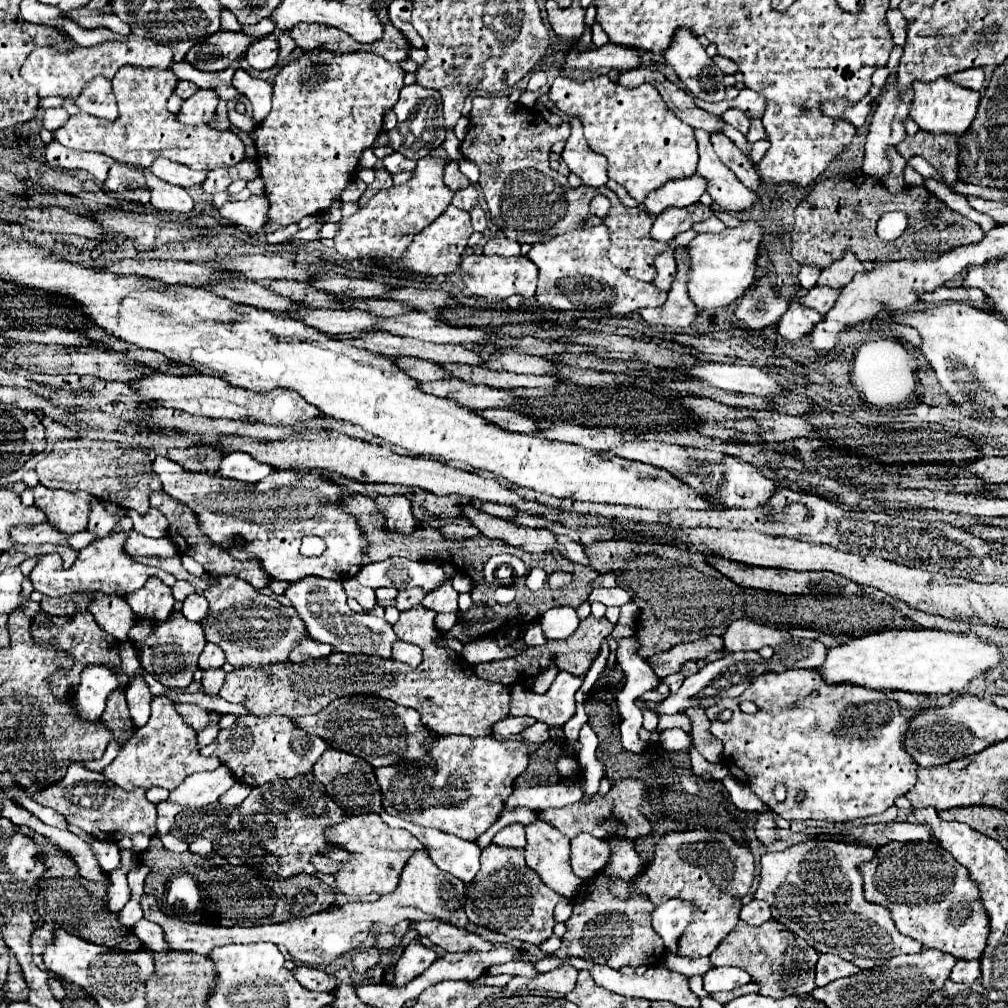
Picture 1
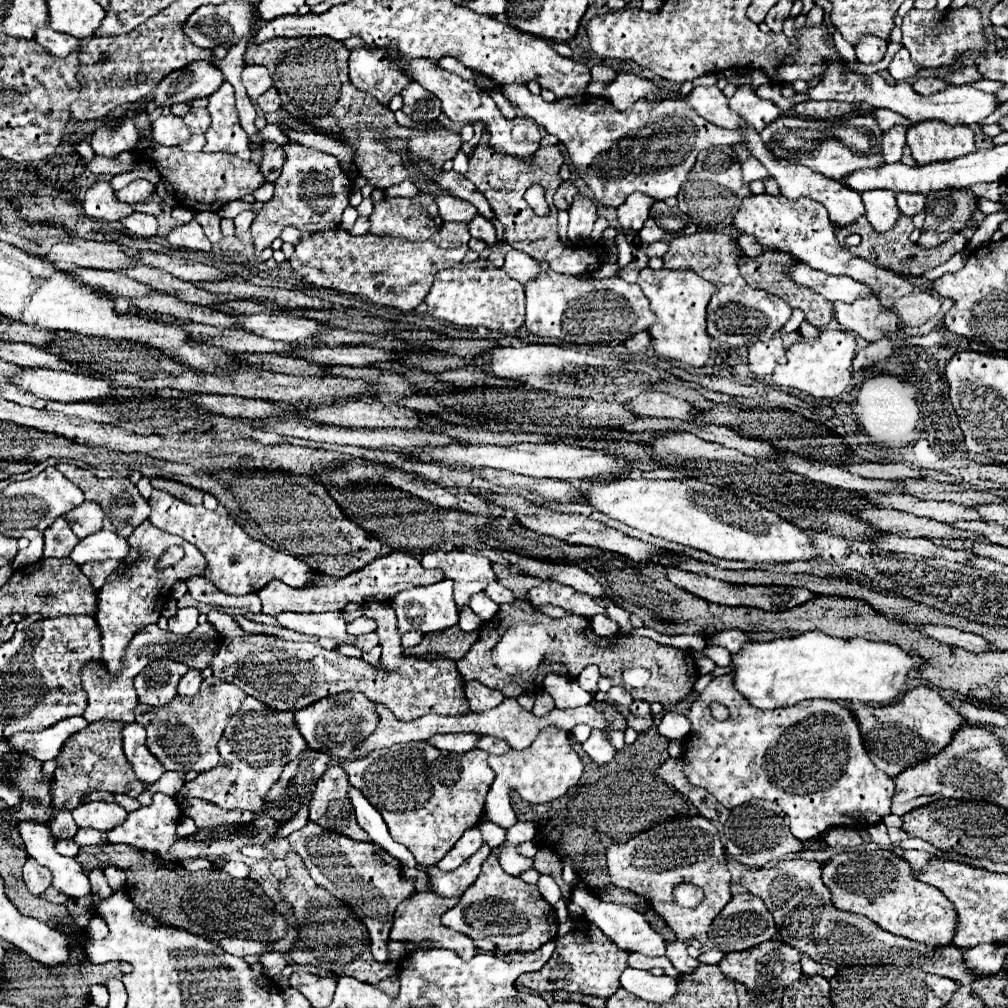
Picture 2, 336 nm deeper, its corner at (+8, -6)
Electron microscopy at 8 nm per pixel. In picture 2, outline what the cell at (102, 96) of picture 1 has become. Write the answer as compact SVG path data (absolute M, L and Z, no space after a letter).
M132 118L120 120L116 126L102 126L90 136L90 144L98 156L116 158L122 152L132 152L140 140Z

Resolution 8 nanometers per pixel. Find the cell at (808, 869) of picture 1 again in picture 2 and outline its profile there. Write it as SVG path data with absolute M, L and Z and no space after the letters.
M794 858L794 860L782 860L772 868L746 870L744 876L742 876L742 884L746 886L748 892L752 892L752 894L756 894L764 900L766 908L774 916L774 922L776 922L776 928L778 928L778 934L782 936L782 940L786 944L790 944L792 948L796 948L798 952L808 954L810 958L814 958L820 964L830 964L830 966L850 966L850 964L918 966L928 974L946 976L946 978L952 978L960 984L972 984L974 980L982 978L982 976L972 976L972 972L968 972L968 968L964 968L964 952L962 952L962 948L956 948L954 944L934 946L934 944L914 942L914 940L908 940L908 938L902 938L902 936L888 934L886 930L876 926L866 916L850 914L850 912L834 908L834 904L830 900L830 890L824 888L820 876L822 876L822 866L818 862L808 862L808 860L802 860L802 858Z

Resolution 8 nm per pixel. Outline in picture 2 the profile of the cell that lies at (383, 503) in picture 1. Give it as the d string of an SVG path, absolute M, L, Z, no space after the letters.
M392 552L388 556L372 560L366 568L352 572L344 578L332 578L324 574L316 574L312 584L304 588L290 588L280 580L268 582L258 596L262 600L262 612L264 614L280 614L280 612L338 612L344 610L348 602L358 602L358 604L368 604L368 602L390 602L392 596L400 594L402 590L414 588L414 586L428 586L444 580L444 574L440 570L424 570L420 566L420 560L406 554L406 552Z

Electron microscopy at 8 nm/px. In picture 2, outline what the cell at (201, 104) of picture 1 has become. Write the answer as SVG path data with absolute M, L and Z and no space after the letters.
M166 114L166 116L160 116L152 124L152 138L158 144L178 146L178 144L182 144L184 140L190 138L190 130L186 128L186 124L184 124L184 120L180 116Z

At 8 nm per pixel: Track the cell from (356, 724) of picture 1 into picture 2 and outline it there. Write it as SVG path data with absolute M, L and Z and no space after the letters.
M342 692L336 696L326 696L324 700L318 700L310 704L308 708L298 710L296 714L296 726L304 740L308 742L308 748L320 750L332 756L332 760L346 758L348 752L356 750L356 746L376 728L378 718L374 712L374 702L370 702L360 692Z

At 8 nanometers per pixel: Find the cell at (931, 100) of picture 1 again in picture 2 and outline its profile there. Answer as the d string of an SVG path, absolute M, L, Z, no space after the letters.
M928 120L926 124L916 124L908 130L906 146L912 150L916 164L926 166L974 152L974 132L964 124L950 126Z

